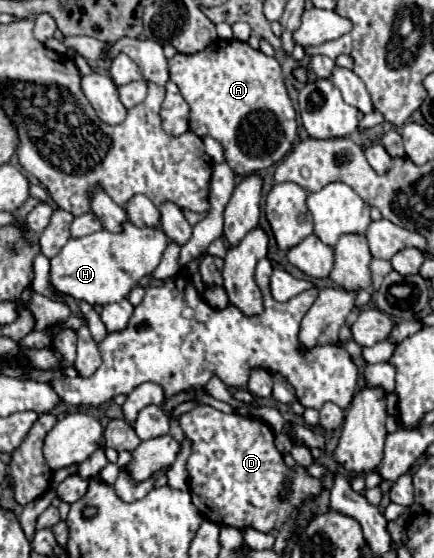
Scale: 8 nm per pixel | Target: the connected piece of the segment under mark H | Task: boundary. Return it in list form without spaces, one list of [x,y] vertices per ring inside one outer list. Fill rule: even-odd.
[[[124,222],[122,232],[100,230],[82,238],[70,238],[60,254],[50,260],[50,284],[62,294],[86,300],[92,306],[122,300],[140,278],[150,276],[156,270],[168,242],[162,228],[138,228],[132,222]]]

